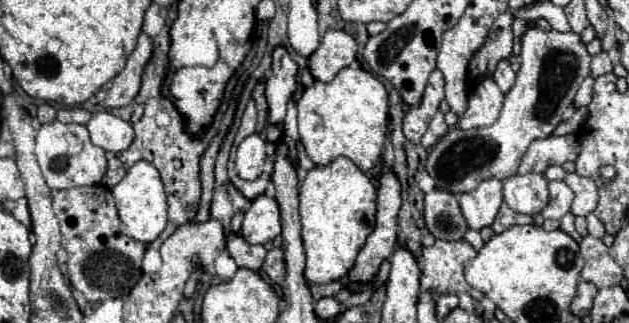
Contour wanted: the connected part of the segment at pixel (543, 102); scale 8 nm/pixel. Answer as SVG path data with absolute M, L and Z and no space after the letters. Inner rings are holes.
M532 24L522 34L520 70L516 82L506 92L504 106L494 124L482 128L462 130L450 128L428 154L426 172L436 180L438 188L448 192L470 192L484 178L508 180L516 174L518 164L526 148L534 140L544 140L548 134L542 128L556 128L562 122L562 112L574 100L574 94L584 78L590 74L590 56L574 32L562 34L556 30L544 30ZM538 102L540 102L540 126L538 126Z

